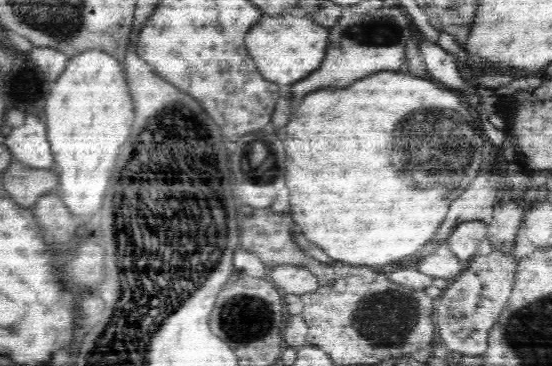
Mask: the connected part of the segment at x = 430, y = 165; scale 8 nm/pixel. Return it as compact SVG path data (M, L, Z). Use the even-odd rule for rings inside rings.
M383 70L377 73L362 77L345 89L319 88L312 91L305 97L305 103L299 107L297 117L293 115L291 121L286 123L287 135L285 140L285 151L287 151L287 187L291 191L291 209L293 211L293 221L295 229L301 229L301 234L318 247L325 250L327 255L334 261L350 263L351 265L385 265L397 263L407 255L421 250L432 237L438 232L441 222L447 215L447 209L451 201L461 195L469 183L473 183L477 177L483 159L481 150L485 143L486 136L483 132L483 124L480 114L476 108L471 107L461 95L457 95L454 90L447 88L436 82L433 78L421 78L407 72L398 70Z

